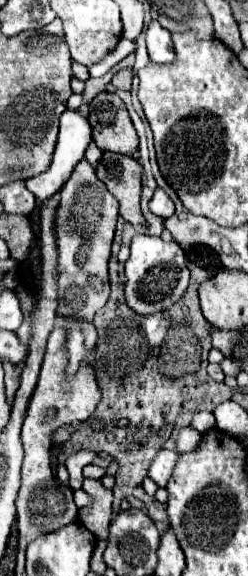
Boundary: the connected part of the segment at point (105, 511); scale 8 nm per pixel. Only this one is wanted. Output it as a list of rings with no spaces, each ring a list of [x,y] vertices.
[[[83,479],[83,491],[91,497],[91,505],[79,509],[79,521],[97,539],[107,539],[107,525],[111,521],[113,493],[109,489],[103,489],[99,479]]]

